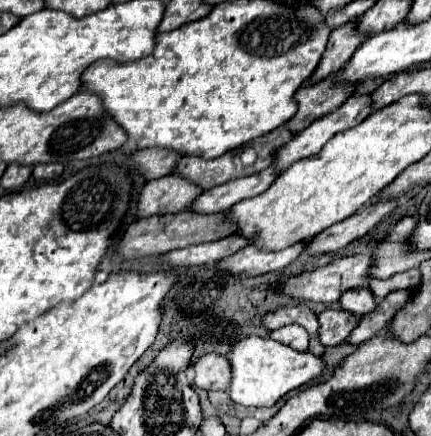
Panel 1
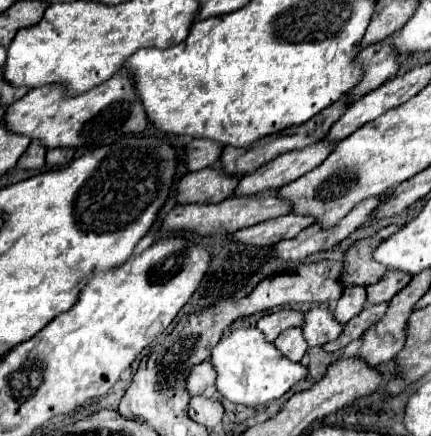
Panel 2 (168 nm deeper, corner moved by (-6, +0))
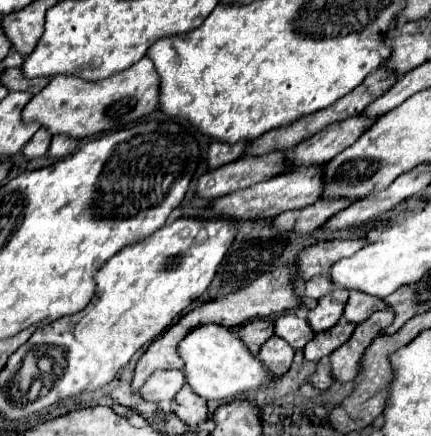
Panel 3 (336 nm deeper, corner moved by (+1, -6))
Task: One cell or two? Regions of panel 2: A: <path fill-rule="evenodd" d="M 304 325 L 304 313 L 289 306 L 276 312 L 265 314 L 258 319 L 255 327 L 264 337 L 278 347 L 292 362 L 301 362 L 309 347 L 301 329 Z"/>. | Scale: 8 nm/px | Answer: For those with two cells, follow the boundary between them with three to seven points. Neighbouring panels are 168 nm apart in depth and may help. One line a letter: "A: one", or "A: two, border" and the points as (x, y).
A: two, border (300, 327), (292, 326), (286, 328), (273, 340), (273, 343)

